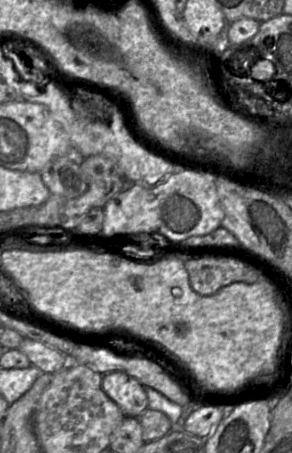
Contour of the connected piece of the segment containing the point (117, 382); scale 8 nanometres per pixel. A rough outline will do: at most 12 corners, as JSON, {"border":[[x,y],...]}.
{"border":[[124,372],[101,387],[125,417],[148,408],[144,386]]}

